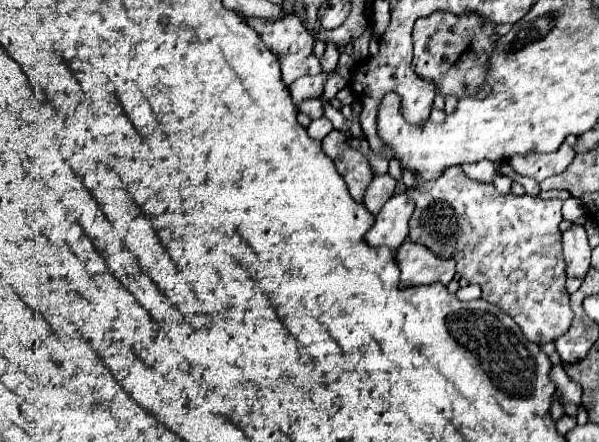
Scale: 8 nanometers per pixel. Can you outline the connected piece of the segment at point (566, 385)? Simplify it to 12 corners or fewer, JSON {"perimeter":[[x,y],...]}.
{"perimeter":[[562,365],[552,367],[560,405],[582,403],[582,387],[570,381]]}

